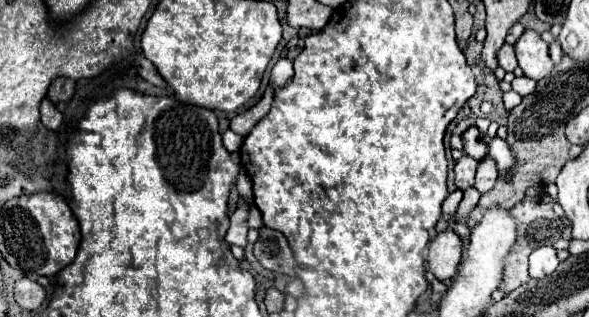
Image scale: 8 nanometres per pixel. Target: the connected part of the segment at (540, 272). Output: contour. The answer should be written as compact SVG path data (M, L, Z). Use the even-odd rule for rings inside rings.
M542 246L542 248L536 248L532 254L530 254L530 276L532 278L542 278L542 276L548 276L556 270L556 266L560 264L558 256L556 256L556 250L552 246Z

